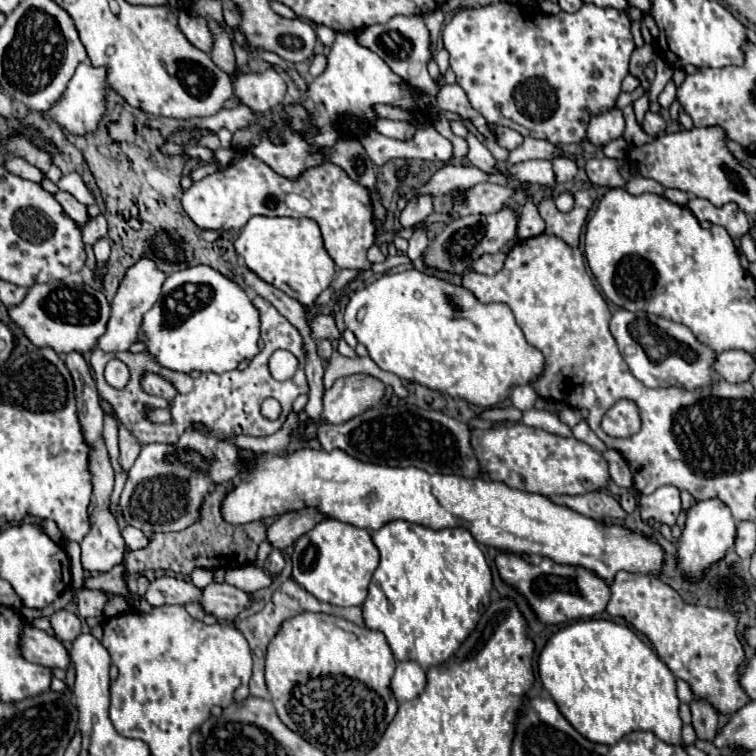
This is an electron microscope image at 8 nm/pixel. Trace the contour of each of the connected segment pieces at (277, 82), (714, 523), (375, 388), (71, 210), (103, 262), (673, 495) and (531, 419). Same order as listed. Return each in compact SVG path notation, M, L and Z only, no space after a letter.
M273 66L263 74L241 74L233 80L235 96L241 98L241 104L247 104L255 112L269 112L283 102L287 92L287 82L281 72Z
M715 498L699 500L687 512L685 530L679 540L679 568L695 578L703 574L703 570L707 570L713 562L717 562L729 548L733 548L733 542L735 542L735 520L727 504Z
M369 374L337 378L323 396L323 420L331 424L347 422L379 404L383 394L385 384Z
M57 192L55 194L57 202L63 206L63 210L79 224L85 224L89 220L89 214L87 214L87 206L81 204L75 196L71 196L69 192Z
M101 238L95 246L95 258L97 258L97 268L103 268L107 266L107 260L109 260L109 254L111 254L111 248L109 248L109 240L107 238Z
M675 486L657 488L653 494L639 498L639 508L643 520L653 518L657 522L675 522L681 512L679 490Z
M537 408L525 410L525 412L523 412L521 422L523 422L523 424L527 424L527 426L543 428L543 430L547 430L547 432L551 432L551 434L571 436L571 428L569 428L567 424L563 424L555 414L545 412L545 410L537 410Z

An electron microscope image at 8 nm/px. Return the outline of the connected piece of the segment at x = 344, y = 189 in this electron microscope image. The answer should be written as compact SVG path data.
M237 150L237 160L229 164L225 170L205 176L195 182L187 192L183 192L183 210L187 216L201 228L209 230L241 230L251 216L313 218L323 234L325 248L335 260L339 268L353 268L359 272L371 270L371 262L367 260L367 250L375 244L375 222L373 222L373 204L371 192L361 184L353 182L341 168L335 164L319 164L319 168L311 168L311 172L303 172L299 180L283 180L275 170L271 170L263 160L253 156L249 150Z

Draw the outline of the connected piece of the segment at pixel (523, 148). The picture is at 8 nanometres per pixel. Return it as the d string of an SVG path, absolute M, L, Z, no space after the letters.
M525 138L523 144L519 148L515 148L513 152L509 152L509 158L503 162L503 166L513 166L517 162L525 162L525 160L555 160L555 158L569 158L573 162L577 162L575 154L563 152L561 148L553 146L547 140L537 140L537 138Z

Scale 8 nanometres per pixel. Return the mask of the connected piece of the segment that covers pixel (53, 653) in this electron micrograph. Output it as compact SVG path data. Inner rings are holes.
M25 626L19 638L19 650L23 652L25 660L31 660L33 664L41 664L47 668L67 668L69 666L69 654L63 648L63 644L49 636L43 630L37 630L35 626Z

